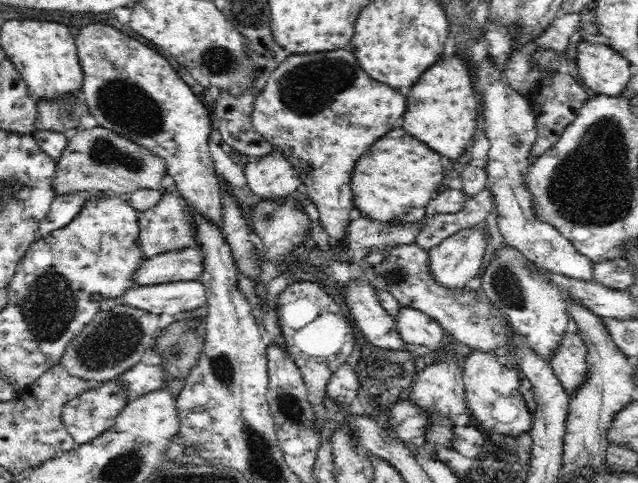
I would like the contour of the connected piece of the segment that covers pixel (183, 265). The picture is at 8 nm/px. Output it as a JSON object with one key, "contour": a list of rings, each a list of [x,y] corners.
{"contour":[[[187,247],[146,258],[132,276],[136,286],[194,281],[203,274],[199,247]]]}

